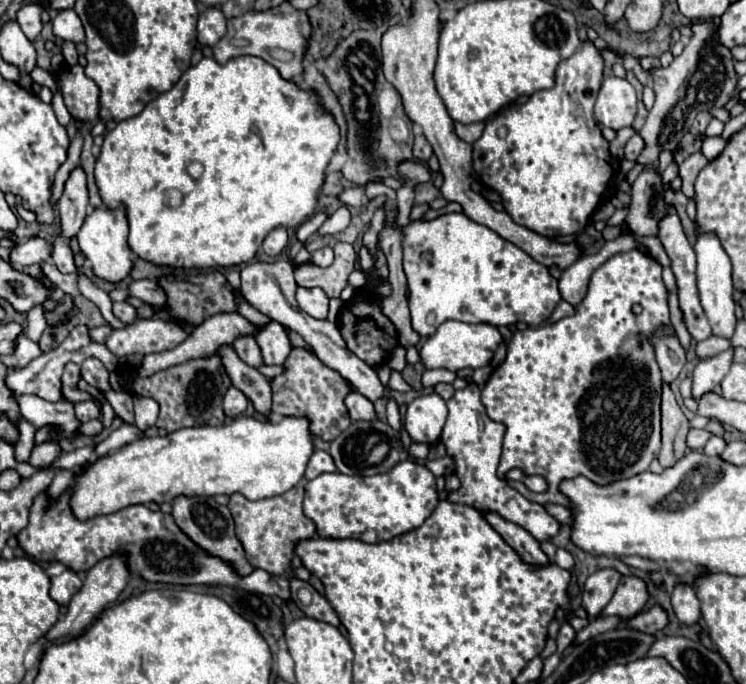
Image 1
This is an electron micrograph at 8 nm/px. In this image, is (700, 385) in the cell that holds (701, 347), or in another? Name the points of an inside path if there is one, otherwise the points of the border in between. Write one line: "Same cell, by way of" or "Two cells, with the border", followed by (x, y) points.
Two cells, with the border (700, 359), (711, 358), (712, 356), (716, 356), (716, 354), (720, 354), (720, 352), (725, 352), (726, 350), (728, 350), (728, 348), (731, 347)

